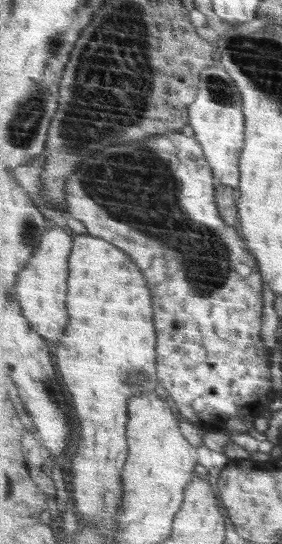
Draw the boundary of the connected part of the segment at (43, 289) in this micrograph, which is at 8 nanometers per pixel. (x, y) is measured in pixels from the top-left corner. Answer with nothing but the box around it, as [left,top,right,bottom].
[17,224,75,342]

